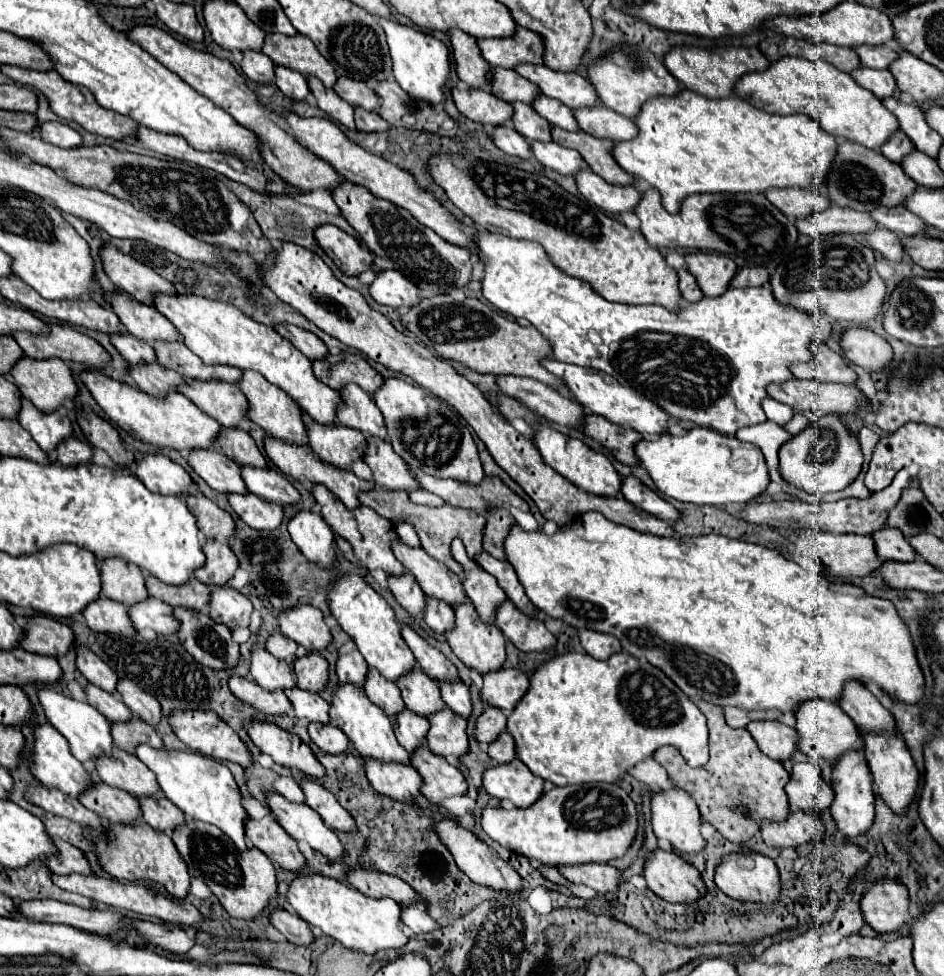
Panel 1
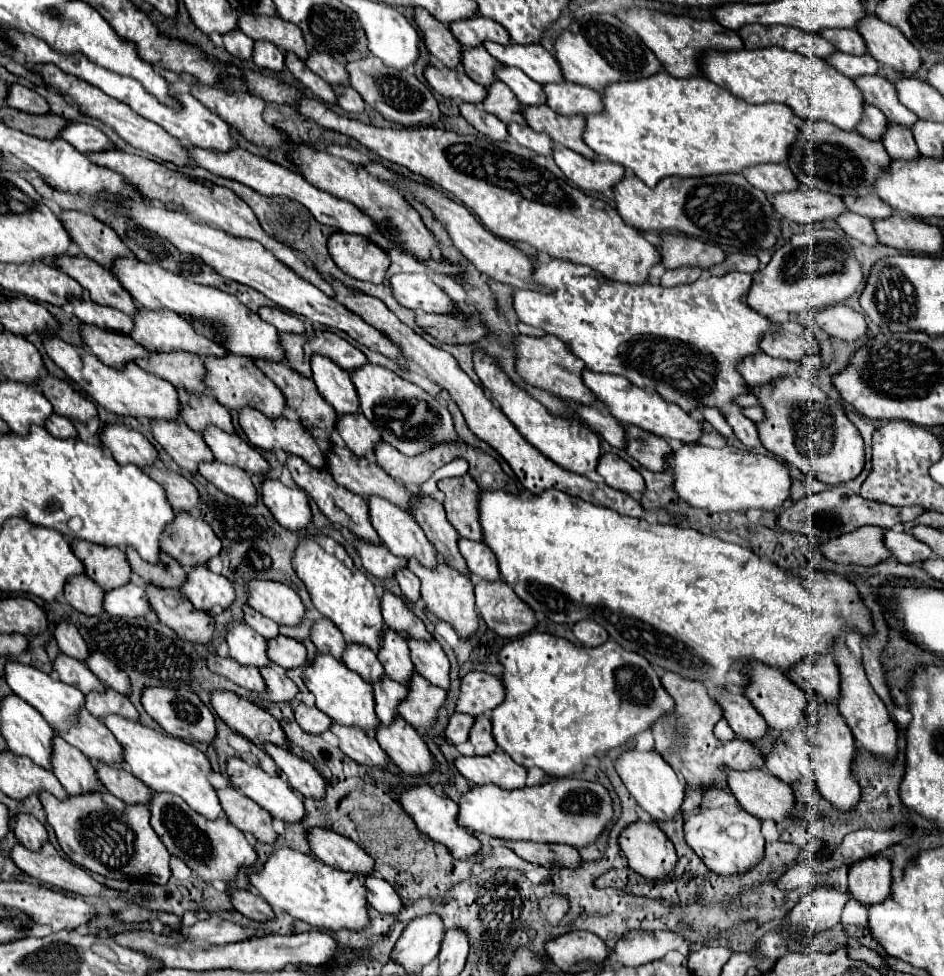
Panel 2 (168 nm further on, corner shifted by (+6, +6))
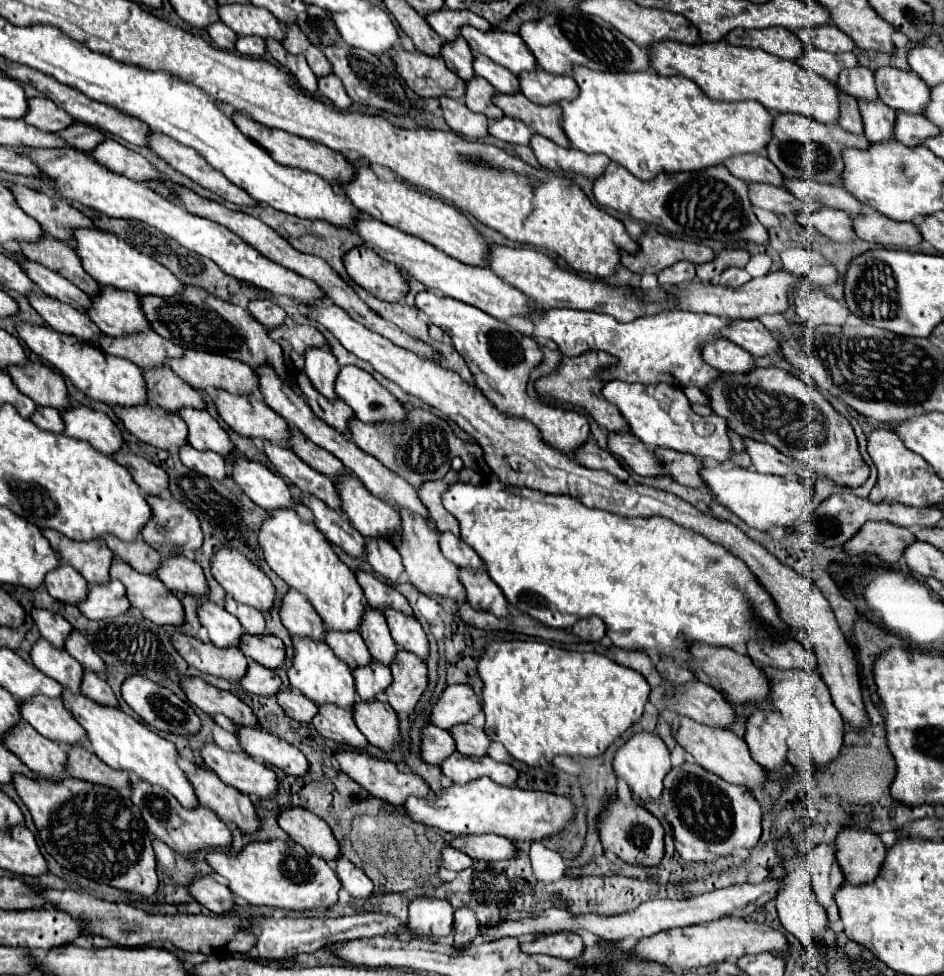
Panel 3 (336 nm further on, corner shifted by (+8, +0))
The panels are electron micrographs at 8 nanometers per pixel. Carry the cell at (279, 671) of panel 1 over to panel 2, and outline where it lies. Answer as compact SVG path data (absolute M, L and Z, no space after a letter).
M243 621L227 625L225 641L229 645L231 657L241 665L263 667L269 663L269 657L265 655L265 639L249 629L249 625L245 625Z

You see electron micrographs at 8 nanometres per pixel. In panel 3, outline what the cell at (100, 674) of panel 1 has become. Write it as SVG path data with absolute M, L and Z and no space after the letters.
M33 609L31 617L33 617L35 625L39 627L43 639L47 639L57 649L65 647L65 639L73 631L73 627L61 615L49 613L45 609Z

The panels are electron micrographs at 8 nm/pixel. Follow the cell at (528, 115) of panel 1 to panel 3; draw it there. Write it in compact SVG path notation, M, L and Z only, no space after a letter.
M473 77L467 83L467 91L465 91L465 105L475 111L475 113L483 113L489 119L501 119L505 113L493 103L493 95L495 95L495 87L491 87L487 83L487 79L479 79Z

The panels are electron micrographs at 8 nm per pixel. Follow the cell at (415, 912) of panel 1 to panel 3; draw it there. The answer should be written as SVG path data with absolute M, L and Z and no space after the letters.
M341 857L337 859L337 875L341 879L343 889L351 895L351 899L355 901L367 901L373 895L373 881L361 871L357 869L349 859Z

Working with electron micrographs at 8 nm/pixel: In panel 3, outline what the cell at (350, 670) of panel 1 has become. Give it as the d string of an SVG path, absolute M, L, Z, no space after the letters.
M295 589L283 597L281 605L281 621L291 635L303 635L315 641L323 641L325 623L313 605Z

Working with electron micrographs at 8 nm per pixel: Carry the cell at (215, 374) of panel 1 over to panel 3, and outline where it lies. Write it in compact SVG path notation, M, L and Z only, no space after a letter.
M101 285L101 293L93 297L89 319L103 333L111 337L137 335L153 329L151 323L147 323L147 319L143 317L143 305L139 295L103 285Z

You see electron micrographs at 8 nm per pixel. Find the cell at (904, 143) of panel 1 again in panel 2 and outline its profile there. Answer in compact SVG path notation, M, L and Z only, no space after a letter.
M865 105L863 107L863 115L861 115L861 121L857 125L857 131L867 137L867 139L873 139L873 141L879 141L881 139L881 133L885 131L887 127L887 119L885 115L873 107L873 105Z

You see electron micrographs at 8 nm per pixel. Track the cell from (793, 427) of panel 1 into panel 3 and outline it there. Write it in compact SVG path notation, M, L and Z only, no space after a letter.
M615 379L605 383L603 397L621 411L631 433L639 437L647 447L667 447L681 453L691 453L697 459L727 461L731 457L731 443L727 439L727 421L719 415L709 415L709 417L697 415L691 409L689 399L681 389L669 387L665 383L639 385L639 383L621 383Z

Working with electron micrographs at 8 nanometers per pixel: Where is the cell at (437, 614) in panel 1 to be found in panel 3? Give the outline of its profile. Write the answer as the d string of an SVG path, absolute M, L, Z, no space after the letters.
M367 539L367 547L369 547L369 551L367 551L367 557L369 557L367 563L379 575L383 575L385 579L389 579L393 583L399 583L401 577L403 577L405 567L403 567L403 563L399 559L397 549L389 541L385 541L385 539L379 539L379 541Z

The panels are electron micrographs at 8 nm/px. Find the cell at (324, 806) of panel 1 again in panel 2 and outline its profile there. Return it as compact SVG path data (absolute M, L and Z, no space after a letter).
M265 743L263 749L277 763L279 771L285 775L285 779L295 791L299 791L303 797L315 797L315 799L323 797L325 781L307 759L297 757L289 749L273 743Z

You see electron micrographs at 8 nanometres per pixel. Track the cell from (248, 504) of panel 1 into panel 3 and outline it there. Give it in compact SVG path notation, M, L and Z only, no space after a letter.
M189 445L189 447L179 449L179 457L183 465L189 467L191 471L197 471L205 477L219 479L219 481L227 479L227 461L213 451L197 451Z

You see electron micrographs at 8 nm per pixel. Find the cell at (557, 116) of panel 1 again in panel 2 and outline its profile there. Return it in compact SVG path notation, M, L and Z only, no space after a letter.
M501 65L497 69L495 77L499 77L499 81L503 81L515 93L515 97L519 99L519 103L523 103L523 105L543 105L545 103L545 93L543 93L541 85L535 83L535 81L531 81L519 69Z

